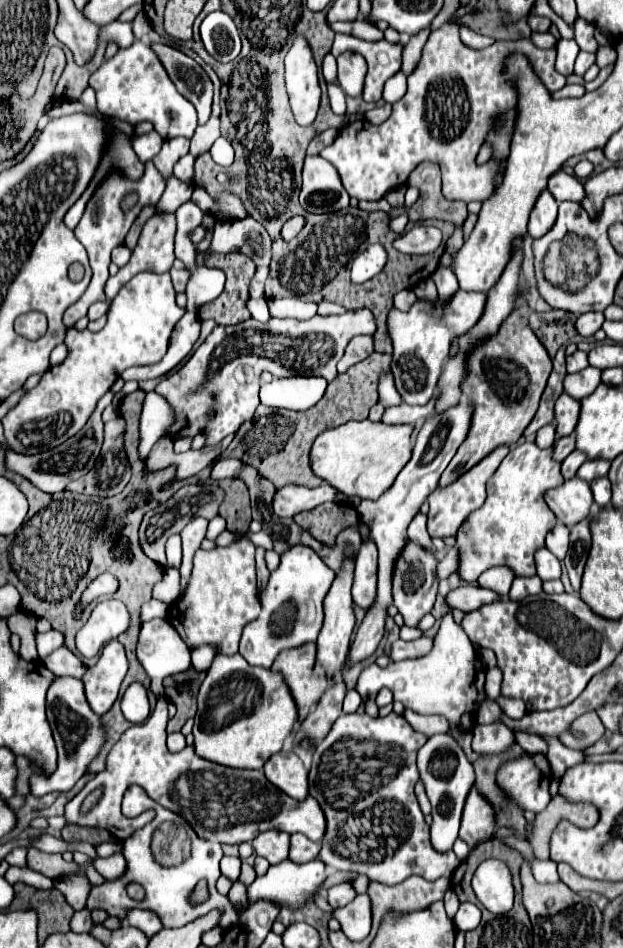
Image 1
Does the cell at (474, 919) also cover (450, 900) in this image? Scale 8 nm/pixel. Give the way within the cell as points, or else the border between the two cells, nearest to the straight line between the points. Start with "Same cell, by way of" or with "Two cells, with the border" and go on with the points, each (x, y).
Two cells, with the border (453, 920), (455, 918), (455, 913), (457, 913), (457, 909), (459, 908), (460, 902)

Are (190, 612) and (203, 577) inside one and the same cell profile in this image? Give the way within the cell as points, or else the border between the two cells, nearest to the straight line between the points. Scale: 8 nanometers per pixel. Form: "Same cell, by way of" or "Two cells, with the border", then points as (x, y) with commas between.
Same cell, by way of (198, 597)

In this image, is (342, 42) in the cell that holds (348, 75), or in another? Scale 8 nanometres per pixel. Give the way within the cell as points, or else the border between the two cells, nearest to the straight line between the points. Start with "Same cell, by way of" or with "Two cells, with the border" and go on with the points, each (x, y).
Two cells, with the border (336, 58), (339, 55), (345, 53), (345, 51), (352, 51), (361, 54), (365, 58), (368, 69), (365, 77), (363, 94), (361, 99)

